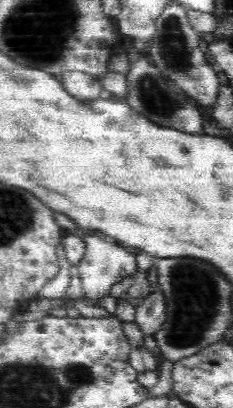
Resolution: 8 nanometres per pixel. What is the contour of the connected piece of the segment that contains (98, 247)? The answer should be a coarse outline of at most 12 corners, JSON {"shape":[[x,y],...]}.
{"shape":[[94,231],[76,265],[85,300],[97,305],[138,268],[134,254]]}

